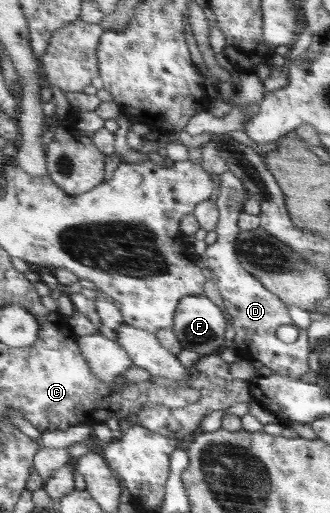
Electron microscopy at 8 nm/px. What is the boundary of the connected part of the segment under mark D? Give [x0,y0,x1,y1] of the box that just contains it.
[200,170,310,379]

